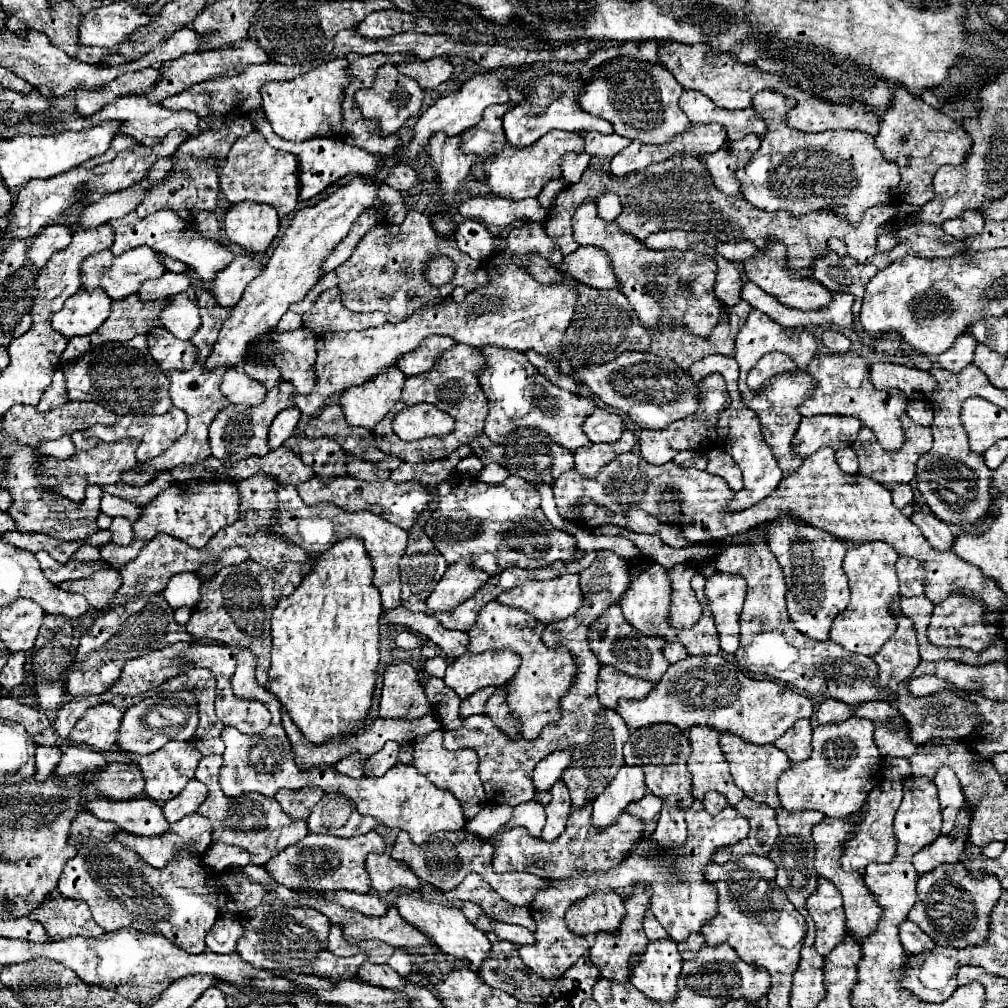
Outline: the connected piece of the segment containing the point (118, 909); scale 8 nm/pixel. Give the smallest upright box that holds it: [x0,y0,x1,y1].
[58,812,218,952]

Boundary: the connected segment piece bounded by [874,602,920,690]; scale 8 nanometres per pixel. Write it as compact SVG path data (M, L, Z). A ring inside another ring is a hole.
M900 602L890 604L890 610L898 616L898 630L882 646L874 660L878 664L878 684L896 690L898 682L912 678L912 672L920 662L920 654L914 624L910 624L910 620L902 616Z

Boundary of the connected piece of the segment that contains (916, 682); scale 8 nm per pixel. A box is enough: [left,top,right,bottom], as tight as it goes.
[908,676,948,696]

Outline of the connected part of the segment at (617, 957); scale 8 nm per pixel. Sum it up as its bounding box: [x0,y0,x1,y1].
[590,890,650,982]

